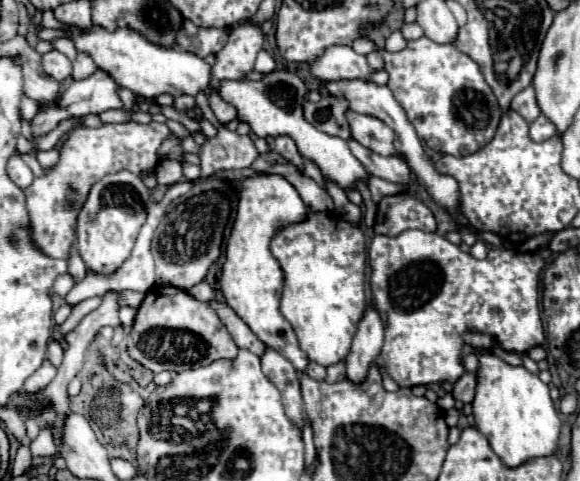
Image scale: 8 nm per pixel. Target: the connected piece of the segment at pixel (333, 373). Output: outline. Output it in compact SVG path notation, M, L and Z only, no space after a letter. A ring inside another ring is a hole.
M345 363L327 367L327 377L325 377L327 383L335 383L335 381L343 381L343 379L345 379Z

